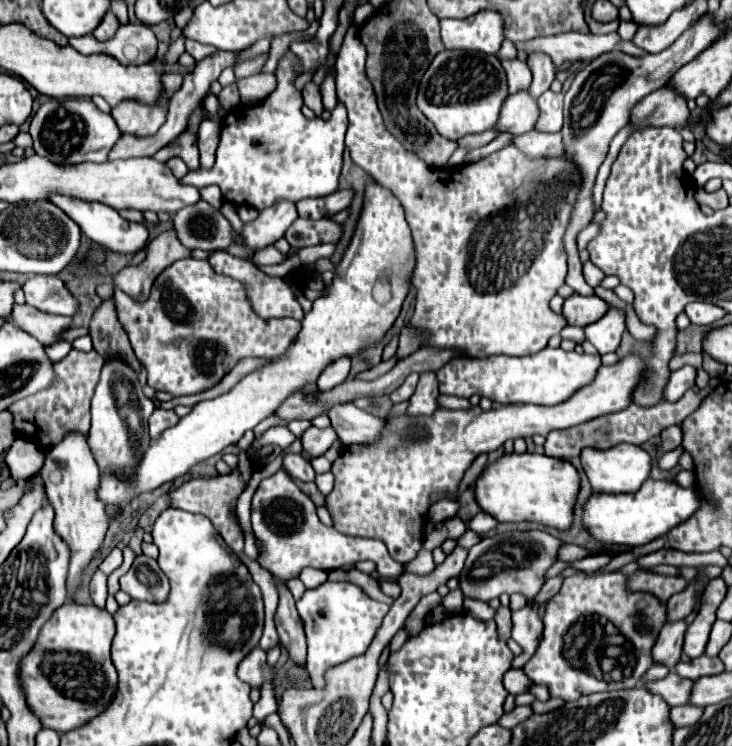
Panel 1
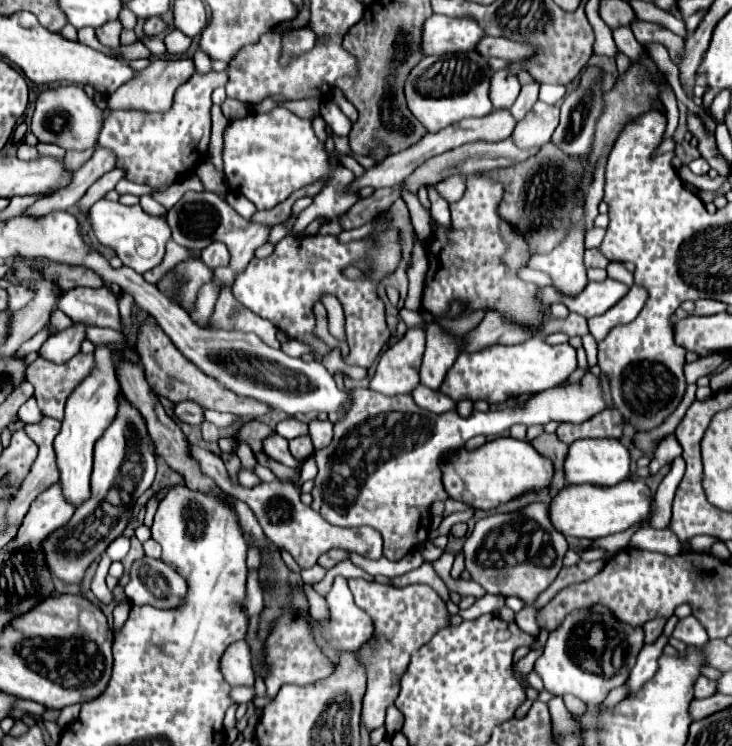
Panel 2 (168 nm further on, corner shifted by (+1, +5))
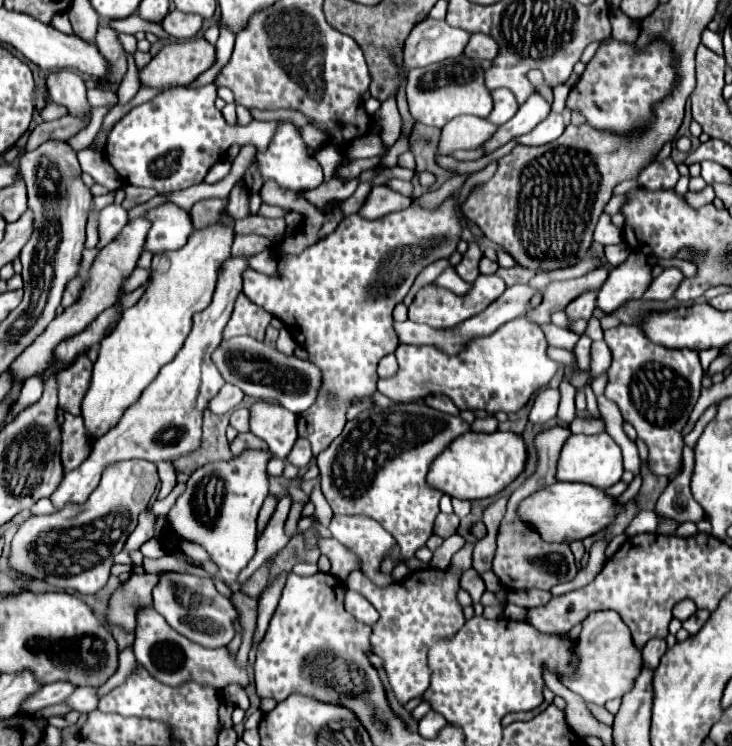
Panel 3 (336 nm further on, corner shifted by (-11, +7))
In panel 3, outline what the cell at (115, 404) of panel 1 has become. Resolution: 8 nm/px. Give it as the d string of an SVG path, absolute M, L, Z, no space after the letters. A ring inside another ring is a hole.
M124 461L108 467L100 485L82 505L68 503L52 515L30 515L12 539L8 567L52 587L94 595L106 585L114 555L124 549L128 535L136 529L138 515L148 507L158 481L154 463Z

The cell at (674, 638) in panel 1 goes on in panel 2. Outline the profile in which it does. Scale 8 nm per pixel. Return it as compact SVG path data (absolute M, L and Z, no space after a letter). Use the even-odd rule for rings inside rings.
M660 635L654 643L646 643L644 649L638 655L638 663L632 669L632 675L628 679L630 693L636 691L636 687L642 687L656 671L658 671L658 659L664 655L664 647L668 645L668 637Z

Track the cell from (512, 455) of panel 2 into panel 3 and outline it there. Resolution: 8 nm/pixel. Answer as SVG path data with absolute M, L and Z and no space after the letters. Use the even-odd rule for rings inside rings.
M468 431L456 437L430 465L428 485L456 499L484 499L502 491L514 481L526 463L526 447L516 433L476 433Z

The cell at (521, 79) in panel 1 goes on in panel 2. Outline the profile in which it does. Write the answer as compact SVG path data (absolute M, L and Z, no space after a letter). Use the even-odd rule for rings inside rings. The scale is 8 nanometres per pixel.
M504 67L492 75L490 95L492 95L494 109L510 109L518 93L520 93L520 81L510 67Z

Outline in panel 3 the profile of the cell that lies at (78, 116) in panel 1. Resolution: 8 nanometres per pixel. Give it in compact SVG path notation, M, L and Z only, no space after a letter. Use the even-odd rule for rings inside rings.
M66 69L50 73L46 79L46 87L48 87L50 99L54 103L66 105L70 115L84 115L90 111L90 105L86 99L86 87L78 73L66 71Z

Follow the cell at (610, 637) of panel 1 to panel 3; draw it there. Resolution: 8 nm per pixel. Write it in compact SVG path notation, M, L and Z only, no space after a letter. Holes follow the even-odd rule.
M594 611L584 619L576 653L578 653L578 673L576 677L564 679L562 683L574 693L578 693L586 703L594 703L600 707L604 707L604 703L610 699L624 697L632 689L638 673L642 671L640 669L642 653L632 645L630 631L624 625L624 621L620 619L620 623L616 623L614 611Z

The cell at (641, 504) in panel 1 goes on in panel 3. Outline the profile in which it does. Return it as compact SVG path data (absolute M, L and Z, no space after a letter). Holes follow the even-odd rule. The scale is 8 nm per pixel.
M552 483L536 493L532 493L528 499L524 499L518 507L518 517L528 527L536 529L544 541L550 543L570 543L576 539L586 539L606 525L610 525L616 515L622 511L620 505L614 503L612 497L608 497L604 491L584 485L584 483Z

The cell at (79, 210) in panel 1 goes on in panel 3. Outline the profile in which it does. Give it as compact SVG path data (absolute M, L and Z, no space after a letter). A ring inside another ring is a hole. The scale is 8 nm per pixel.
M162 203L146 211L146 217L152 221L152 229L148 233L144 249L152 253L184 247L190 233L194 231L190 213L174 203Z

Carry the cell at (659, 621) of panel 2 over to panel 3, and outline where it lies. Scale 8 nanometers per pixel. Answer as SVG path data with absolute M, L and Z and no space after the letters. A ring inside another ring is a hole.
M652 639L642 649L642 669L656 669L662 655L666 653L666 641L664 639Z

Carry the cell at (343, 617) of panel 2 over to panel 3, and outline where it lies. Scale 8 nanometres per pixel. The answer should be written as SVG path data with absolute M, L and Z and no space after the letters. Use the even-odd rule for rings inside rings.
M348 589L346 591L346 609L356 617L356 619L360 619L362 623L366 623L366 625L374 625L378 619L380 619L380 615L378 615L378 611L360 595L360 593L356 593L356 591L352 591L352 589Z

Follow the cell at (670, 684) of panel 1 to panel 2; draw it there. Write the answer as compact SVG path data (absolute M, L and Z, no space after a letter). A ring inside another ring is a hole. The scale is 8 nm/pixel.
M698 677L698 679L694 681L692 695L694 695L696 699L704 699L704 697L714 695L714 693L716 693L716 683L714 683L714 681L710 681L710 679L706 679L706 677Z

